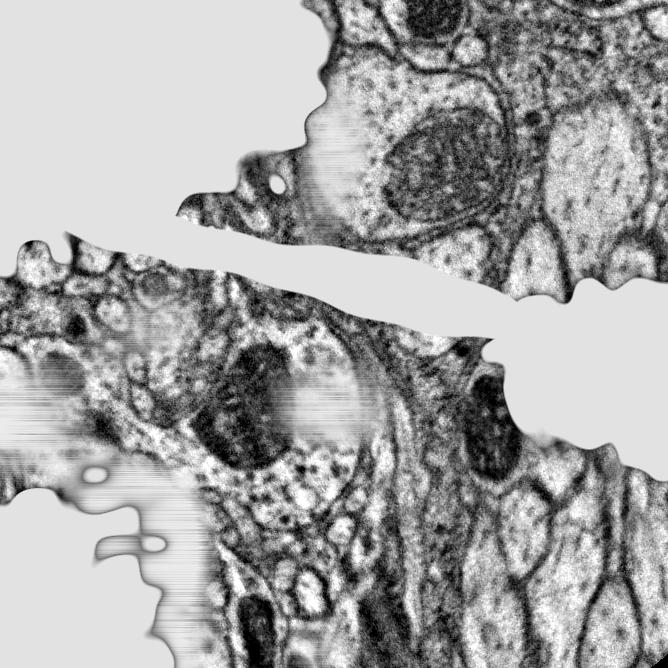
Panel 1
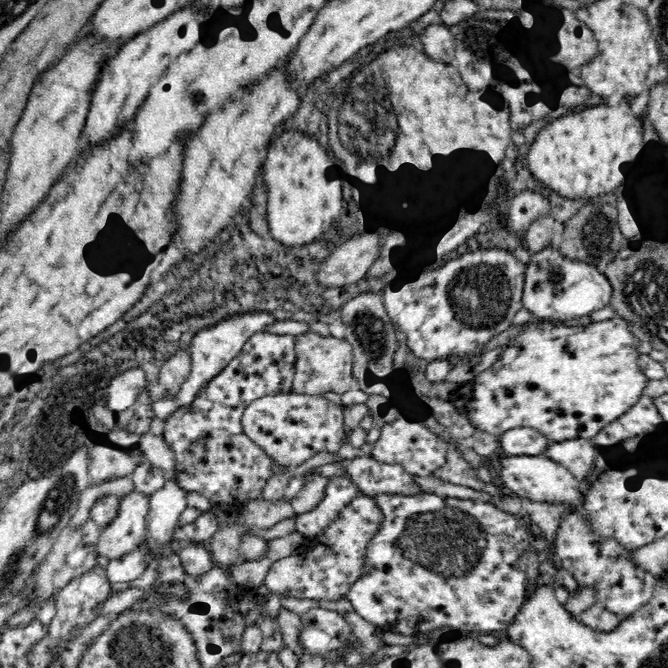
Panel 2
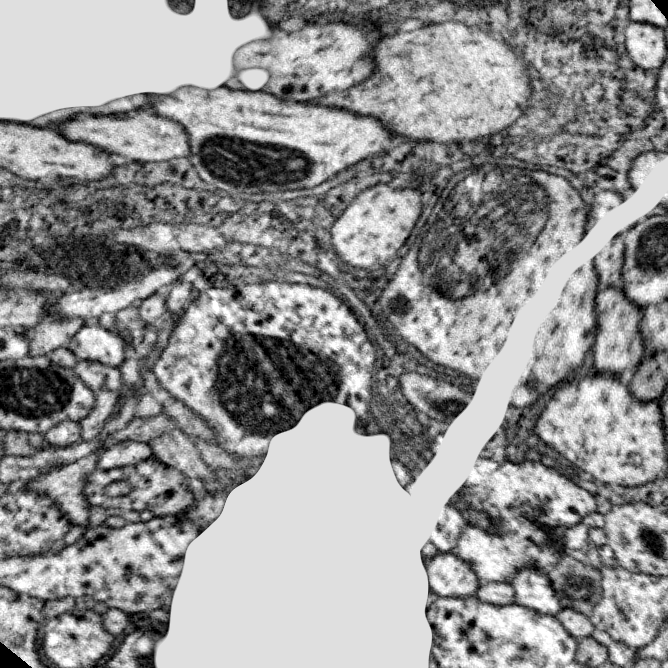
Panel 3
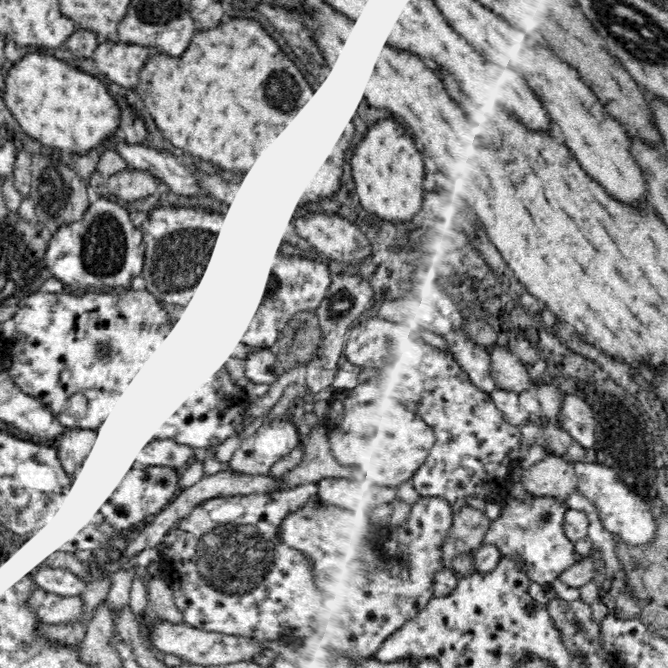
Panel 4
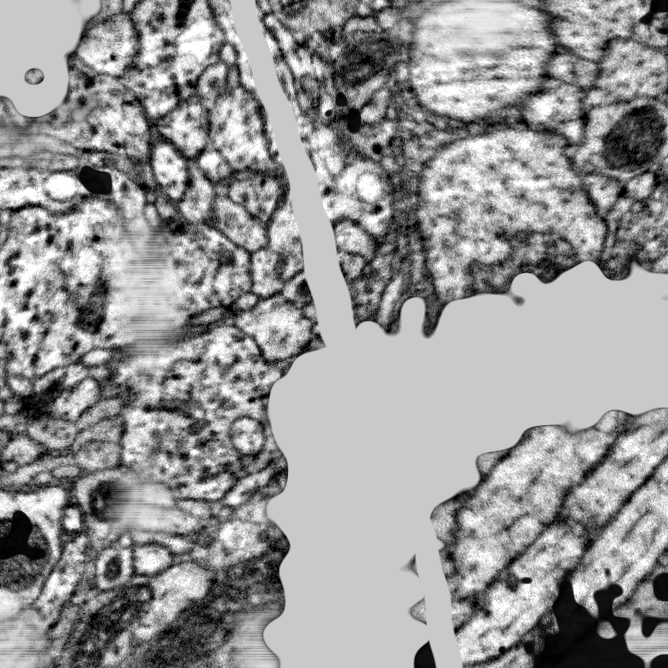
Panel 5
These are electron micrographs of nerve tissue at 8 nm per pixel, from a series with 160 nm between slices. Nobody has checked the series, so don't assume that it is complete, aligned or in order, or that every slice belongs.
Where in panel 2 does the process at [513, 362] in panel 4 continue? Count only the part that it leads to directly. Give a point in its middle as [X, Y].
[178, 368]

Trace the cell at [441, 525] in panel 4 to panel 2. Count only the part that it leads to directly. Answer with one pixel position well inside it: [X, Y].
[327, 565]

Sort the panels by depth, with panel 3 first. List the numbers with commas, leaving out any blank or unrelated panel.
3, 1, 5, 2, 4

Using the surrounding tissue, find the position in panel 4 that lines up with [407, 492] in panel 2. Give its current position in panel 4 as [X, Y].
[273, 497]

